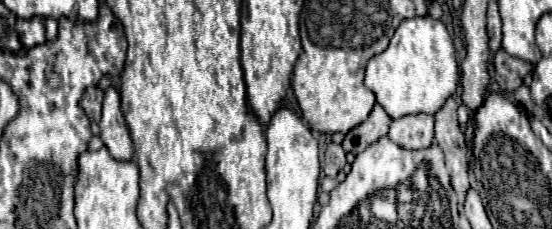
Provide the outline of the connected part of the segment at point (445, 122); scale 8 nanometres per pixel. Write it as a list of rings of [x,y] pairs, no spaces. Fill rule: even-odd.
[[[448,98],[446,104],[434,114],[436,118],[436,144],[444,150],[446,168],[450,172],[450,180],[458,198],[459,211],[463,210],[466,192],[470,188],[470,174],[468,174],[468,152],[466,140],[456,120],[458,104],[454,98]]]

